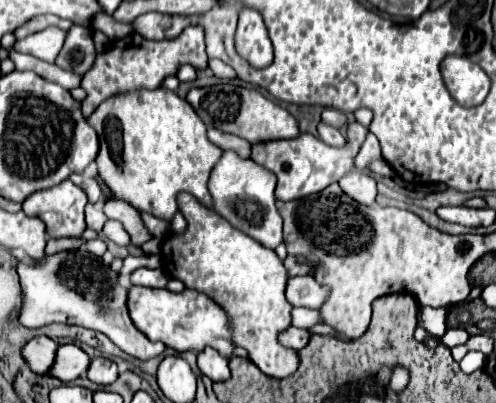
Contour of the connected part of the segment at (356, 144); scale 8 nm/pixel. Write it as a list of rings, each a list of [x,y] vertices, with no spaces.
[[[354,121],[348,125],[346,144],[342,148],[330,148],[320,138],[312,134],[300,134],[292,140],[272,140],[252,146],[252,160],[278,178],[276,186],[276,198],[282,202],[304,198],[316,192],[322,192],[332,182],[338,182],[342,176],[346,176],[354,168],[354,158],[360,150],[366,138],[366,128]]]

